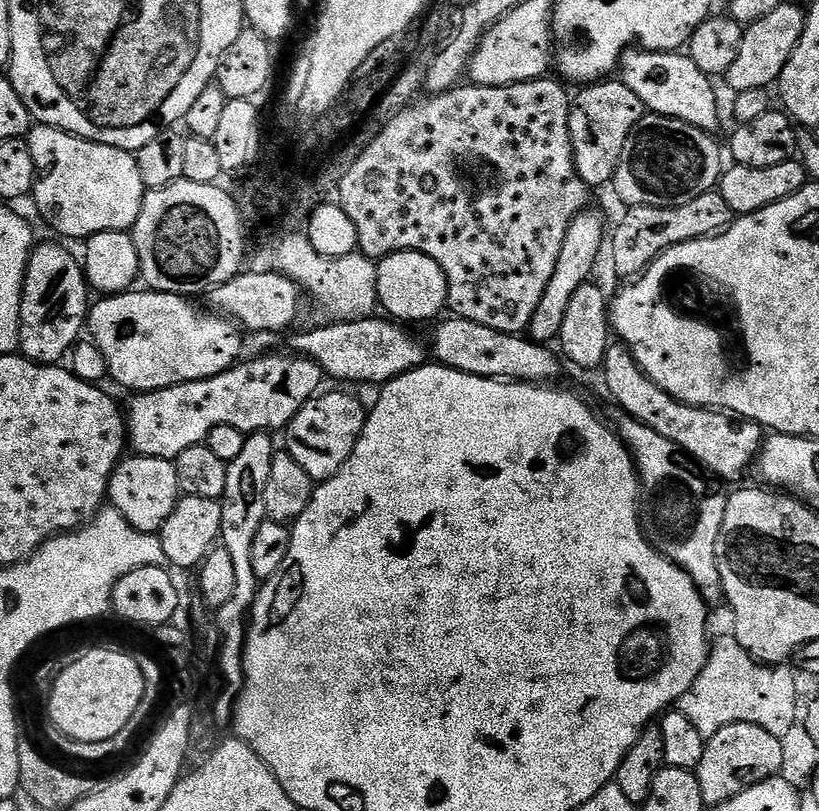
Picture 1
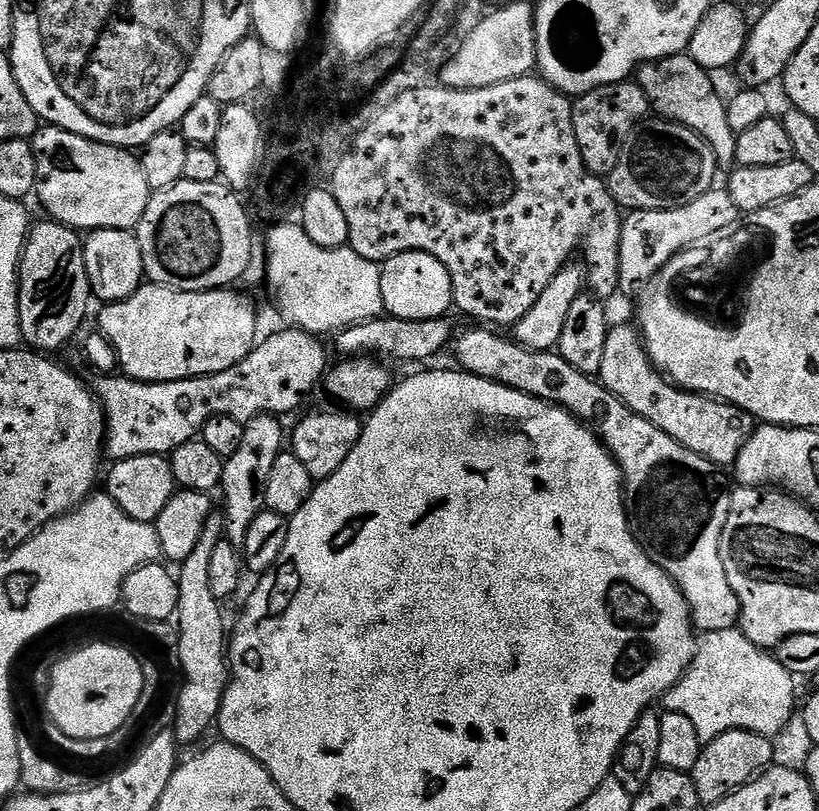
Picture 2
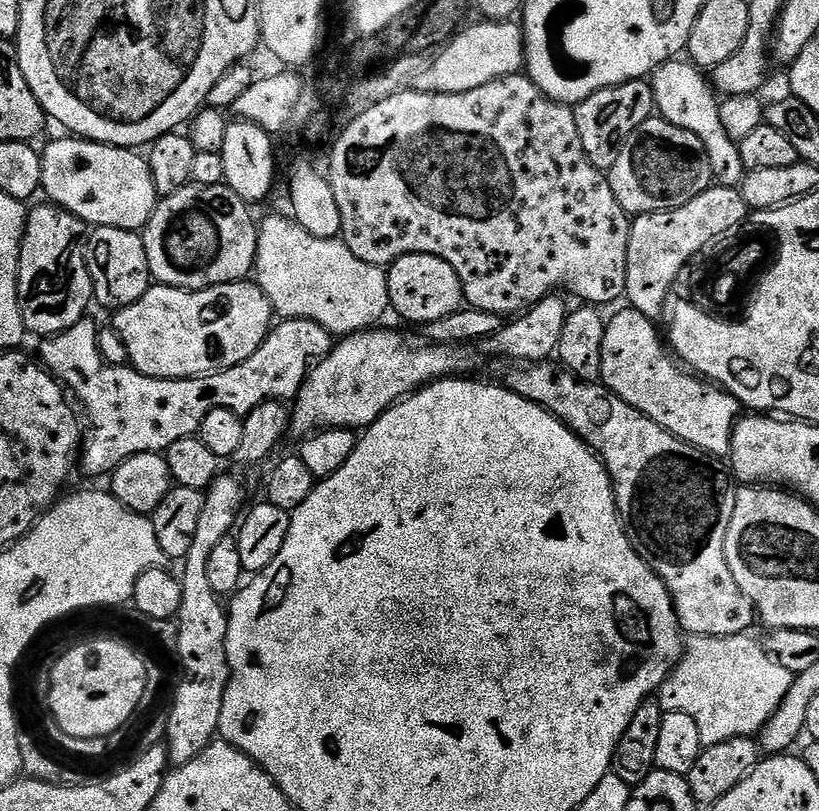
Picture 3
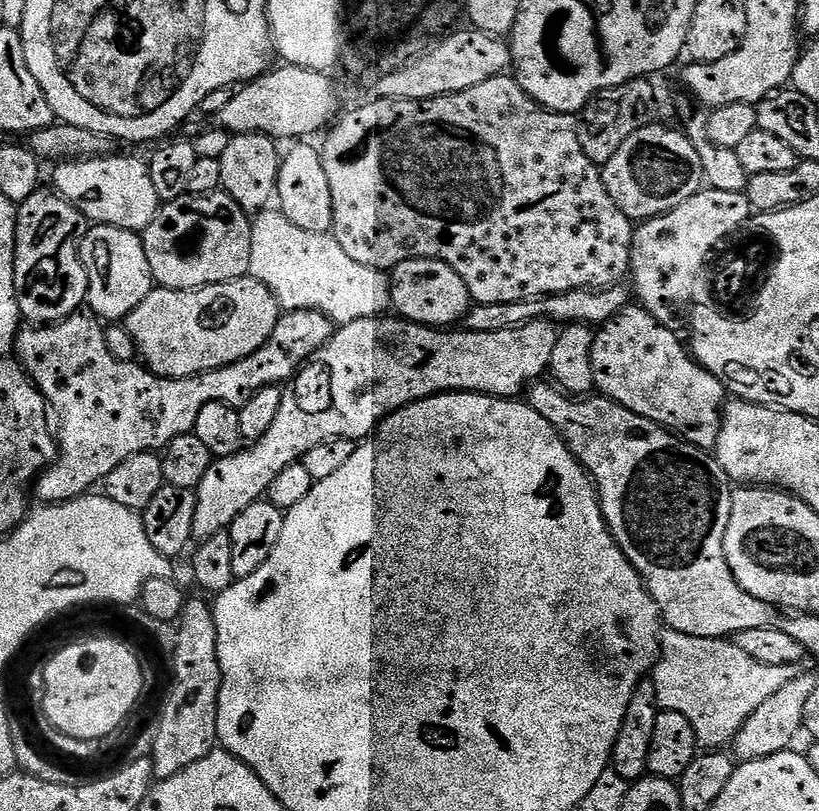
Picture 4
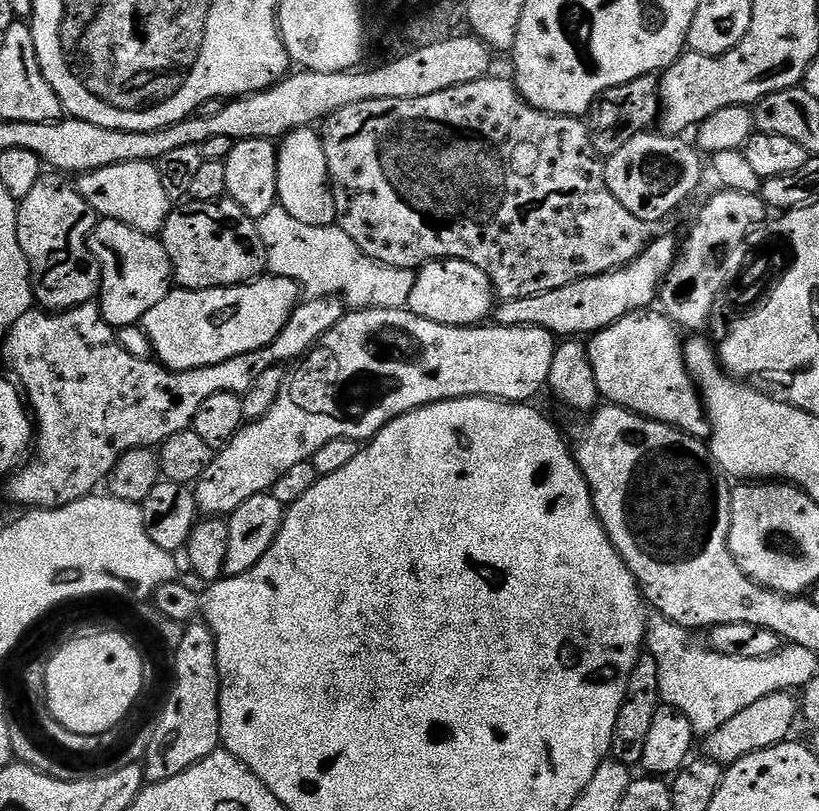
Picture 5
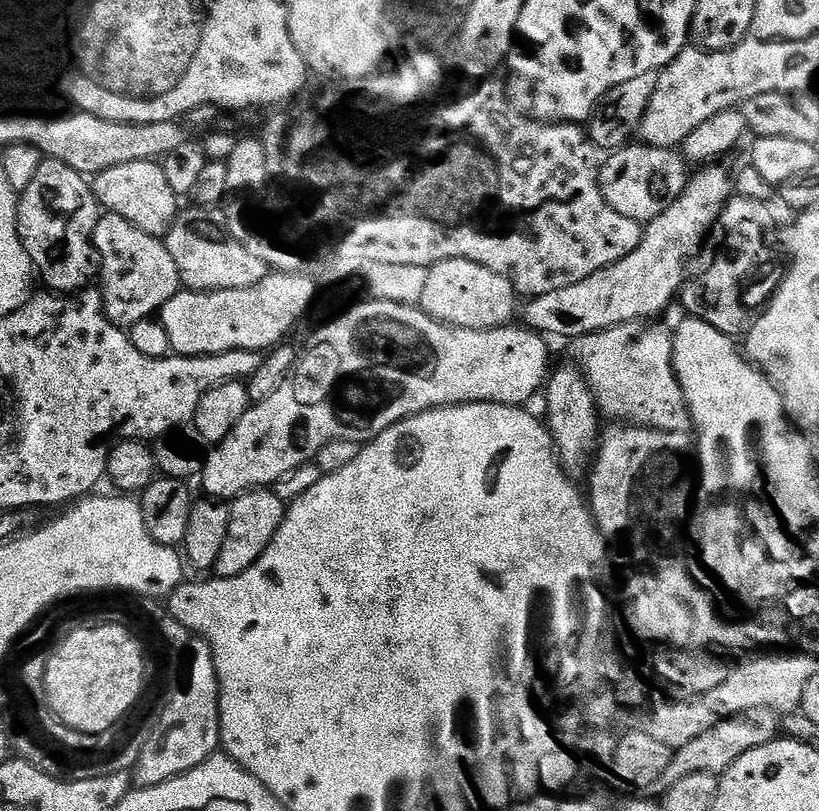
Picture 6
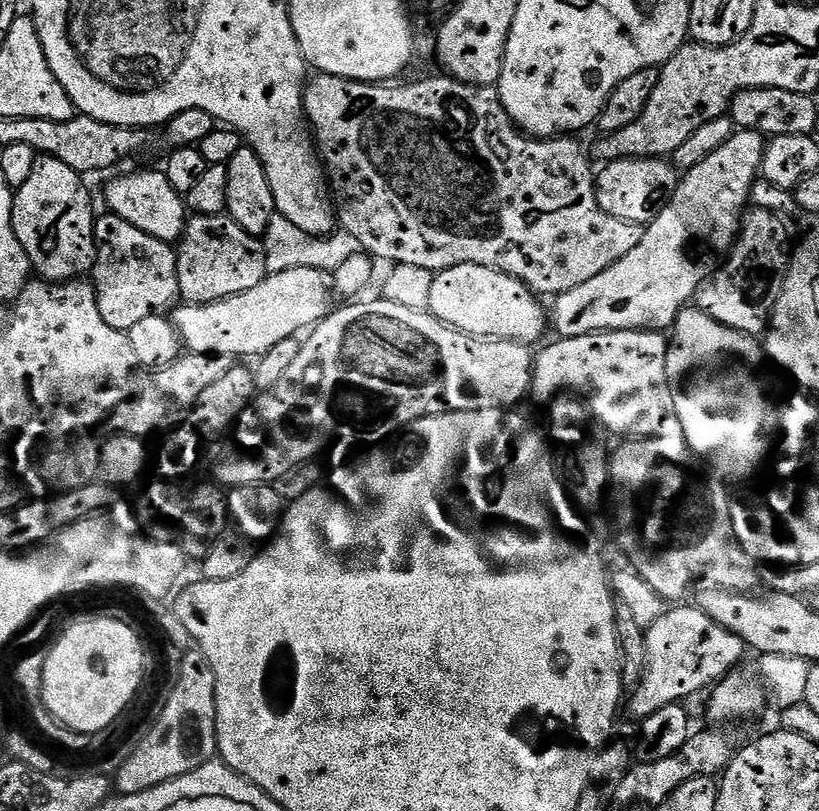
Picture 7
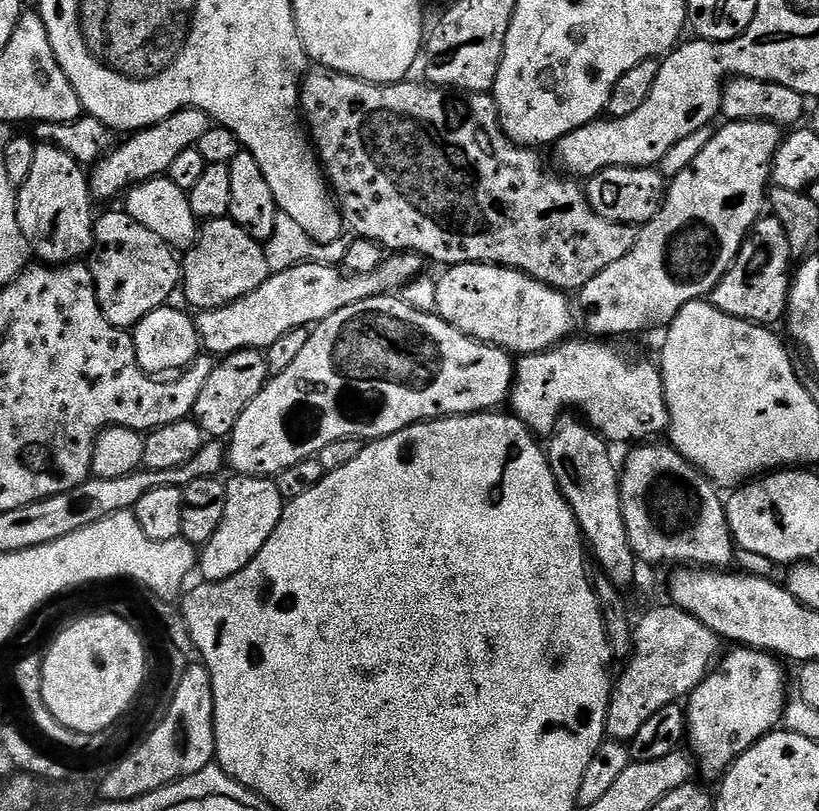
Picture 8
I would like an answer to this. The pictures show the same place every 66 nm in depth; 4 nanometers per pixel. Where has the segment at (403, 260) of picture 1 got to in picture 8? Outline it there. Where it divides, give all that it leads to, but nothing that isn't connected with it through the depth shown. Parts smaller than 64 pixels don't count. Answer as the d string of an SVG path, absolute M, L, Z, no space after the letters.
M454 264L447 269L444 277L436 280L436 312L447 324L454 325L460 332L467 336L473 336L476 340L481 340L484 344L494 344L498 348L503 348L509 354L519 354L529 356L532 352L546 352L549 348L555 348L565 338L573 335L572 327L578 324L578 320L572 317L572 304L567 295L561 289L552 288L548 284L543 284L541 280L535 280L532 276L526 276L523 272L513 268L501 268L498 264Z

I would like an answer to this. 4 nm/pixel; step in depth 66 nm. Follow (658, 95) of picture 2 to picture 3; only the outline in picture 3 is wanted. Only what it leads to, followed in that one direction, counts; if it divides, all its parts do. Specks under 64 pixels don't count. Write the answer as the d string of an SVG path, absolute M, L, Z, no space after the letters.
M677 58L661 64L652 73L650 83L656 99L656 112L674 126L682 130L690 130L690 134L694 134L694 138L702 142L710 158L713 181L727 188L739 188L744 183L746 175L740 145L737 141L731 140L722 127L720 100L709 77L687 59Z

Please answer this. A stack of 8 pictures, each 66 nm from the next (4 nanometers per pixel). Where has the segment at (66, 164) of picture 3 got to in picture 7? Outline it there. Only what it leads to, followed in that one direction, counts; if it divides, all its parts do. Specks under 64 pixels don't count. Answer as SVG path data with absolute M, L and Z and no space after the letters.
M163 171L132 172L129 176L120 176L109 182L104 200L108 203L107 211L111 215L130 222L130 226L138 226L138 230L154 238L176 242L183 237L186 227L186 200L181 193L174 190L174 186L170 186Z

